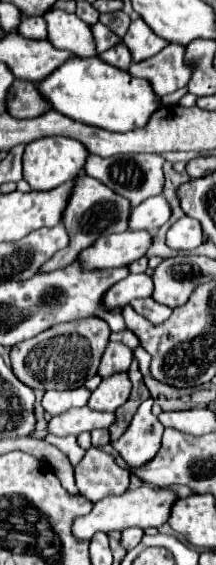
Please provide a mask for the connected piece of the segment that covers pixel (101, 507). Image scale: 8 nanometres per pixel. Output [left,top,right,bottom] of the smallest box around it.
[72,485,176,541]

